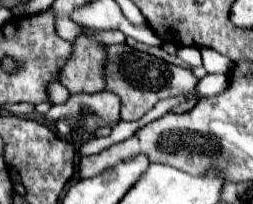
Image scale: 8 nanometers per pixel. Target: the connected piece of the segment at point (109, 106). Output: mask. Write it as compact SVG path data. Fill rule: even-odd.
M101 91L93 95L71 95L69 101L61 105L53 105L47 113L43 113L45 123L53 123L57 117L67 113L91 113L97 117L103 117L109 123L119 123L119 107L121 99L111 91Z

